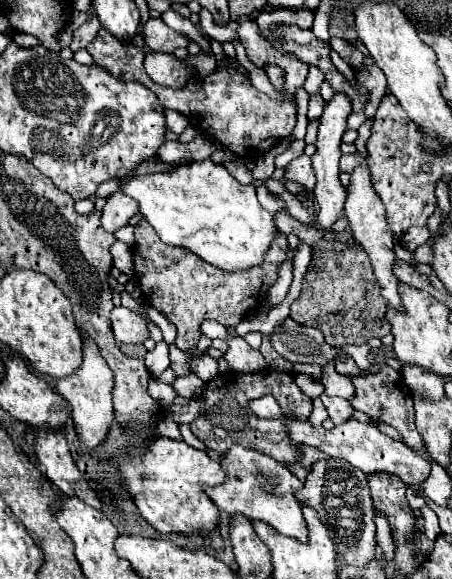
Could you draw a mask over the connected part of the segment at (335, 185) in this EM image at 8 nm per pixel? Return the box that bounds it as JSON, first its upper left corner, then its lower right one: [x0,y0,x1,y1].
[311,95,353,227]

